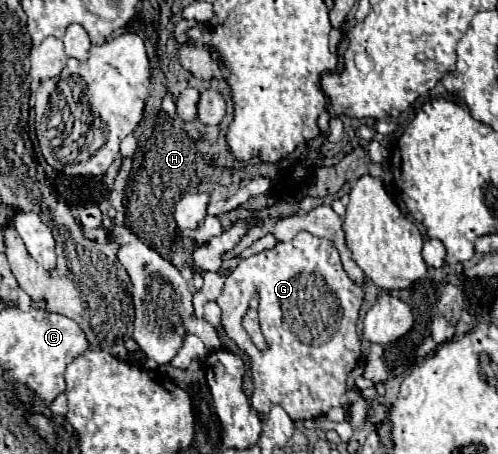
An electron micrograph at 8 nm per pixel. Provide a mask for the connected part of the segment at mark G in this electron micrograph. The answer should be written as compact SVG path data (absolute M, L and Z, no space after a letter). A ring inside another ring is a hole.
M299 231L287 243L277 243L273 249L241 259L239 265L227 275L217 305L223 311L223 329L227 337L251 357L251 375L255 385L251 407L257 413L267 415L273 405L281 405L293 421L321 417L333 407L343 407L347 403L347 377L355 369L361 355L361 341L357 335L361 303L363 289L347 277L335 245L329 239L311 235L309 231ZM253 293L259 295L259 323L269 347L267 351L259 351L243 327L243 315L249 309Z

